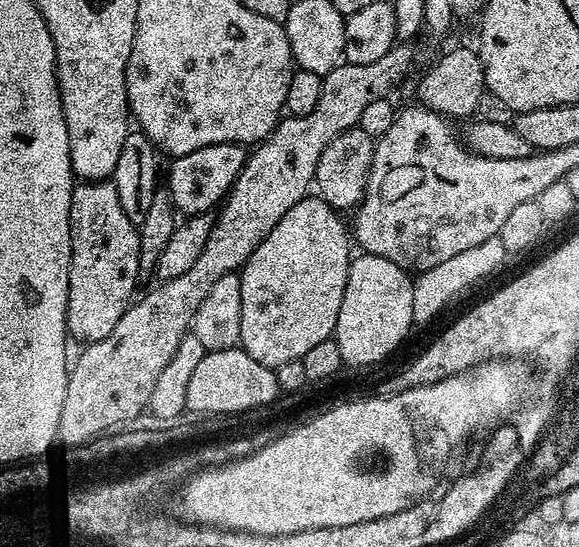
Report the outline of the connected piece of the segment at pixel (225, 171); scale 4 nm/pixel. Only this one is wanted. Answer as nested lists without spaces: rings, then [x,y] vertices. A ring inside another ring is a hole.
[[[221,143],[196,149],[187,155],[179,155],[170,167],[170,176],[165,176],[164,187],[170,200],[174,203],[175,212],[183,216],[203,215],[205,211],[214,211],[230,194],[230,188],[238,180],[242,166],[246,164],[248,151],[241,143]]]

